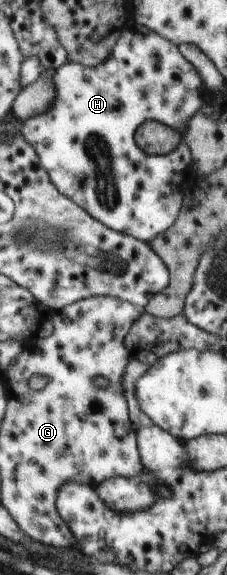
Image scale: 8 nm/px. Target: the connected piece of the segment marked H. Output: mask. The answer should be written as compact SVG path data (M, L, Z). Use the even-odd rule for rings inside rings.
M134 23L124 32L125 36L120 36L114 47L113 56L105 60L101 68L87 68L68 61L56 69L52 78L56 92L53 108L41 116L22 121L20 133L33 148L37 148L37 152L41 152L40 163L49 168L48 174L53 176L53 184L57 184L56 187L61 188L65 196L76 201L101 224L117 232L130 233L137 240L151 244L153 239L172 228L183 204L183 194L189 190L191 182L202 175L197 172L191 148L187 148L185 142L179 144L171 156L151 156L135 144L133 134L145 120L157 120L165 126L187 130L191 116L203 107L201 104L211 92L205 88L205 80L201 80L197 68L185 60L172 41L146 26Z

